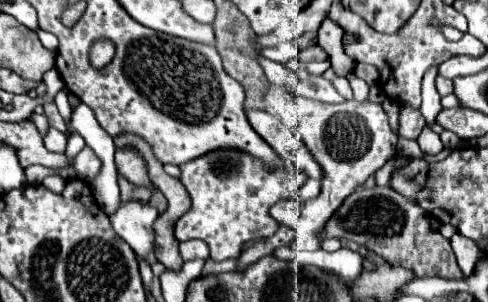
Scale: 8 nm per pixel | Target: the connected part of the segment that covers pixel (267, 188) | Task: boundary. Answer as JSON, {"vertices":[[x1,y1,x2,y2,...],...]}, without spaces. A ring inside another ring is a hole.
{"vertices":[[209,152,209,156,181,164,179,168,179,180,191,198,191,208,175,224,179,242,203,240,209,246,211,258,223,262,239,258,245,242,269,238,277,232,279,224,269,216,269,208,283,198,291,198,287,184,295,174,289,164,285,164,285,172,265,172,245,152]]}

